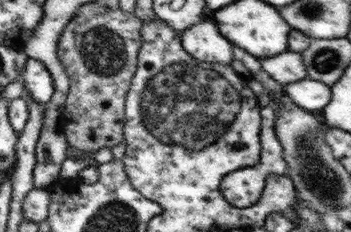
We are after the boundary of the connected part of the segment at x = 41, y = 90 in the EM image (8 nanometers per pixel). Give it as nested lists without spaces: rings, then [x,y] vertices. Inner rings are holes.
[[[28,58],[24,71],[21,73],[24,87],[30,96],[45,105],[54,94],[54,81],[47,67],[36,59]]]

